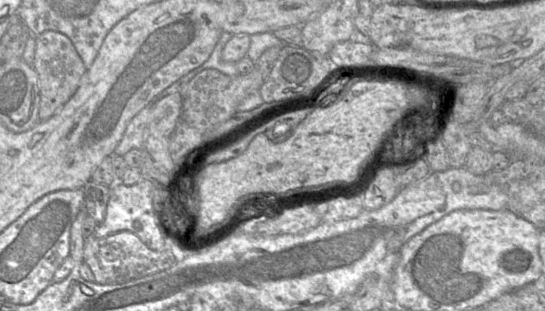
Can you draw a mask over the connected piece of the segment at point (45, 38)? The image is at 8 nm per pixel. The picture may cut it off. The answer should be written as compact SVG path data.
M47 31L37 36L33 68L38 74L40 90L40 121L47 121L56 115L76 93L80 81L87 71L82 58L72 41L64 34Z

